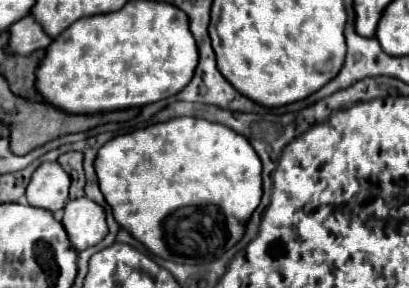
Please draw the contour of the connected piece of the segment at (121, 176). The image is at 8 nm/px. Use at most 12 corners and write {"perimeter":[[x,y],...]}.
{"perimeter":[[227,126],[117,136],[95,170],[155,256],[209,264],[243,238],[261,160]]}

